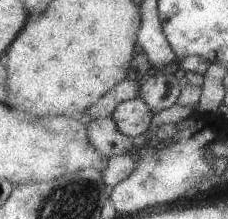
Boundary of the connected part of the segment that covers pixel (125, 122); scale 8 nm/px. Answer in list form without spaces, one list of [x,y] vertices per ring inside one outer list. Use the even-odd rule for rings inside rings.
[[[141,97],[121,102],[111,117],[117,124],[118,130],[133,139],[150,130],[154,124],[151,108]]]

